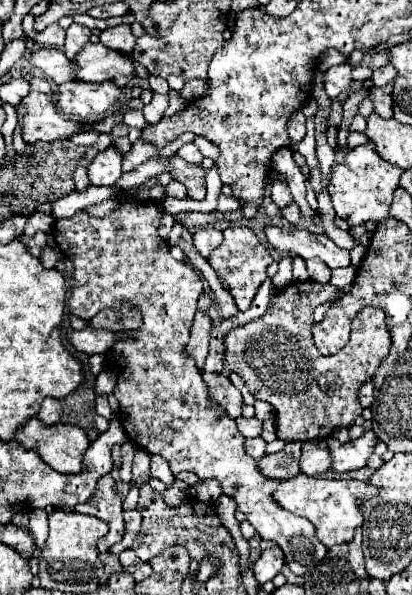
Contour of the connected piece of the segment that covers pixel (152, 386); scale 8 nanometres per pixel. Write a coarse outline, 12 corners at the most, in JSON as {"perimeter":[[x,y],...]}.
{"perimeter":[[158,202],[78,210],[70,314],[136,304],[106,354],[128,440],[218,478],[296,576],[328,548],[274,502],[188,344],[204,284]]}

